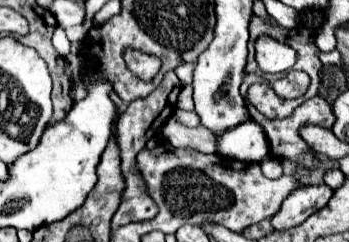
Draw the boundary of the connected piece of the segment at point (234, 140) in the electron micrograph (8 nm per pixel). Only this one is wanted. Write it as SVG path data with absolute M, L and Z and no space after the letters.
M247 119L241 127L233 127L233 131L225 131L225 135L217 135L219 153L229 159L259 163L265 155L269 155L269 139L261 125Z

